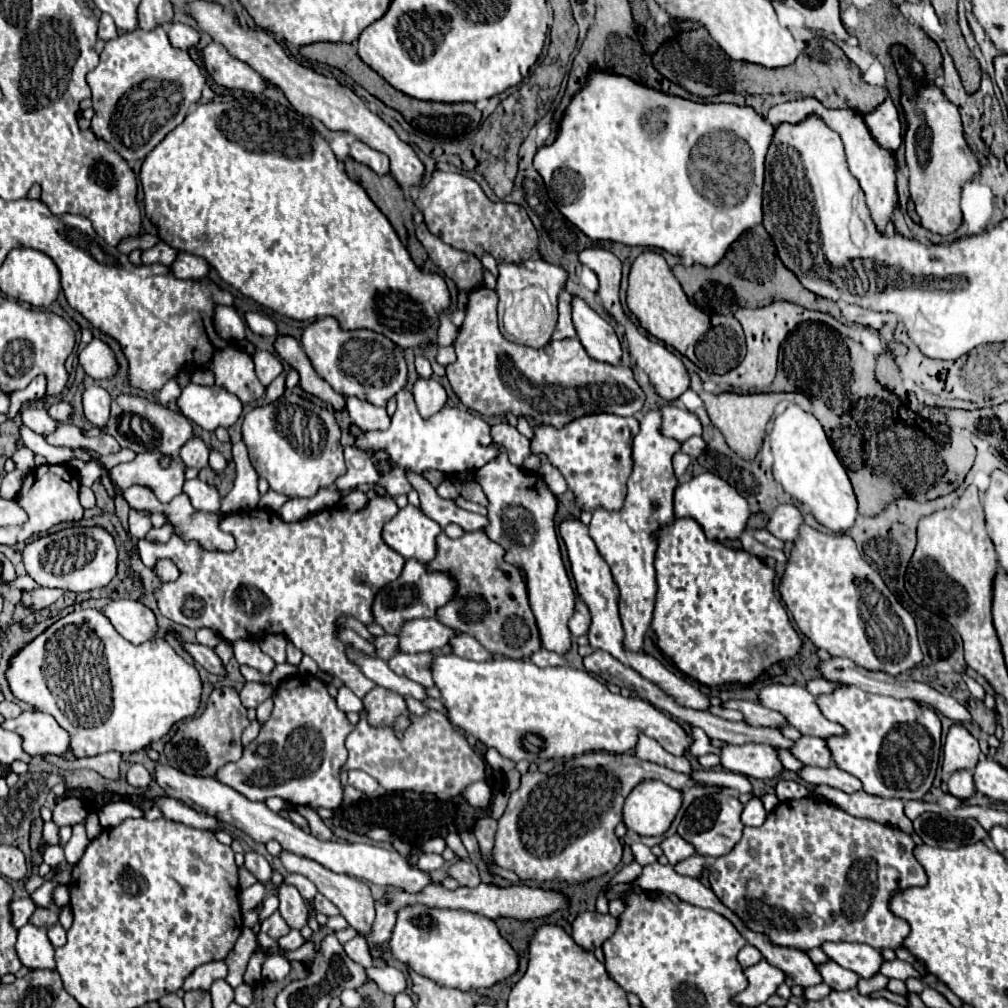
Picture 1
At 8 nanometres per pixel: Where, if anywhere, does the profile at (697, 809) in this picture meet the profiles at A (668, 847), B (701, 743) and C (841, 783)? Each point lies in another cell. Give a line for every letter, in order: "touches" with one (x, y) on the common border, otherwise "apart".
A: touches (687, 841)
B: apart
C: apart

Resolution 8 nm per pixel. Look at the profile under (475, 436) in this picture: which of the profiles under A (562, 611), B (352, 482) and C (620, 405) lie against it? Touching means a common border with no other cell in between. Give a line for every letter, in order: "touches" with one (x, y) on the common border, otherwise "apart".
A: touches (491, 459)
B: touches (379, 473)
C: touches (473, 412)

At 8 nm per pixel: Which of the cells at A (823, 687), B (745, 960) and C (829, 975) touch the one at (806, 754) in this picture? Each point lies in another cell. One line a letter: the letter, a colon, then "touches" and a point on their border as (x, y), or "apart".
A: apart
B: apart
C: apart

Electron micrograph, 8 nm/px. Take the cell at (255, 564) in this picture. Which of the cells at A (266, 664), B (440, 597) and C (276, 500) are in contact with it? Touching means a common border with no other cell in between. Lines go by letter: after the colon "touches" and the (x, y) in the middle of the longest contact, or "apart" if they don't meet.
A: touches (244, 639)
B: touches (382, 588)
C: touches (267, 509)

